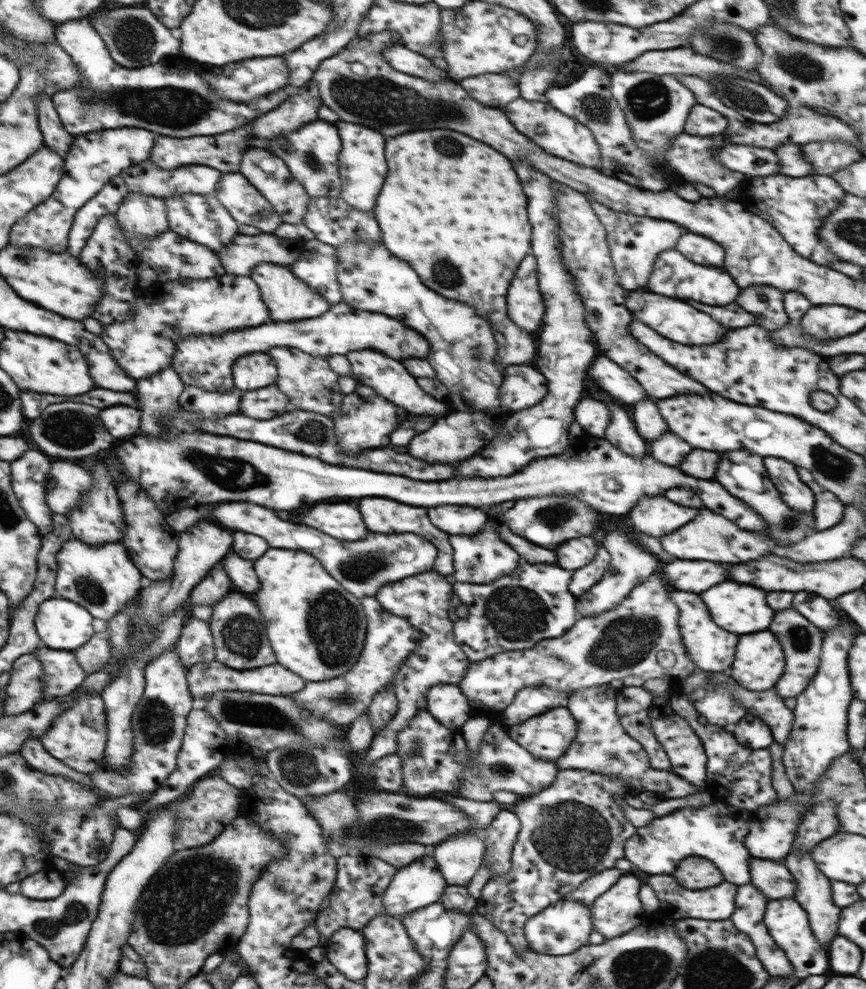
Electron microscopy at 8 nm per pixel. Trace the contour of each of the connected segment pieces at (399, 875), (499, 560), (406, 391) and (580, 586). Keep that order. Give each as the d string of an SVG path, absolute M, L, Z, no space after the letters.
M432 853L426 854L419 860L400 867L393 875L390 884L384 890L383 902L386 914L400 918L406 915L406 913L440 902L447 885Z
M486 526L484 532L478 532L474 536L452 536L450 544L454 548L454 580L468 584L488 584L494 580L510 575L514 569L518 568L520 556L504 546L504 542L498 542L496 534L492 532L494 528Z
M358 350L346 354L347 360L351 363L352 378L357 382L357 385L364 385L372 388L379 396L388 399L388 401L398 404L398 407L402 407L407 412L412 412L418 416L424 414L426 416L437 416L438 412L452 412L454 408L448 408L446 404L442 404L434 397L430 397L430 394L425 394L424 390L418 384L417 379L410 376L406 372L406 368L402 366L402 362L394 360L394 358L388 358L386 354L382 352L376 352L376 350Z
M600 546L594 560L572 574L570 592L575 596L588 592L597 582L600 582L602 575L609 569L609 566L610 554L604 547Z

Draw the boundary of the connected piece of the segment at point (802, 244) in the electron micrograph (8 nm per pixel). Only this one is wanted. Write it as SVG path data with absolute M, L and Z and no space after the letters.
M770 174L748 178L743 183L738 201L752 214L774 226L798 254L818 265L830 266L832 261L838 261L839 258L822 244L822 238L818 238L818 229L822 229L824 217L840 205L845 193L831 176L812 174L802 178L788 178L782 174Z

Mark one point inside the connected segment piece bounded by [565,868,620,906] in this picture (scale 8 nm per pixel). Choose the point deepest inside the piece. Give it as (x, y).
(592, 888)

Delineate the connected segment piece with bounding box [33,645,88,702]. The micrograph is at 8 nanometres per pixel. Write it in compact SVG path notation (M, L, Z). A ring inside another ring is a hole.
M42 645L33 652L42 661L44 669L42 700L38 702L69 695L88 675L76 661L73 651L54 650Z

